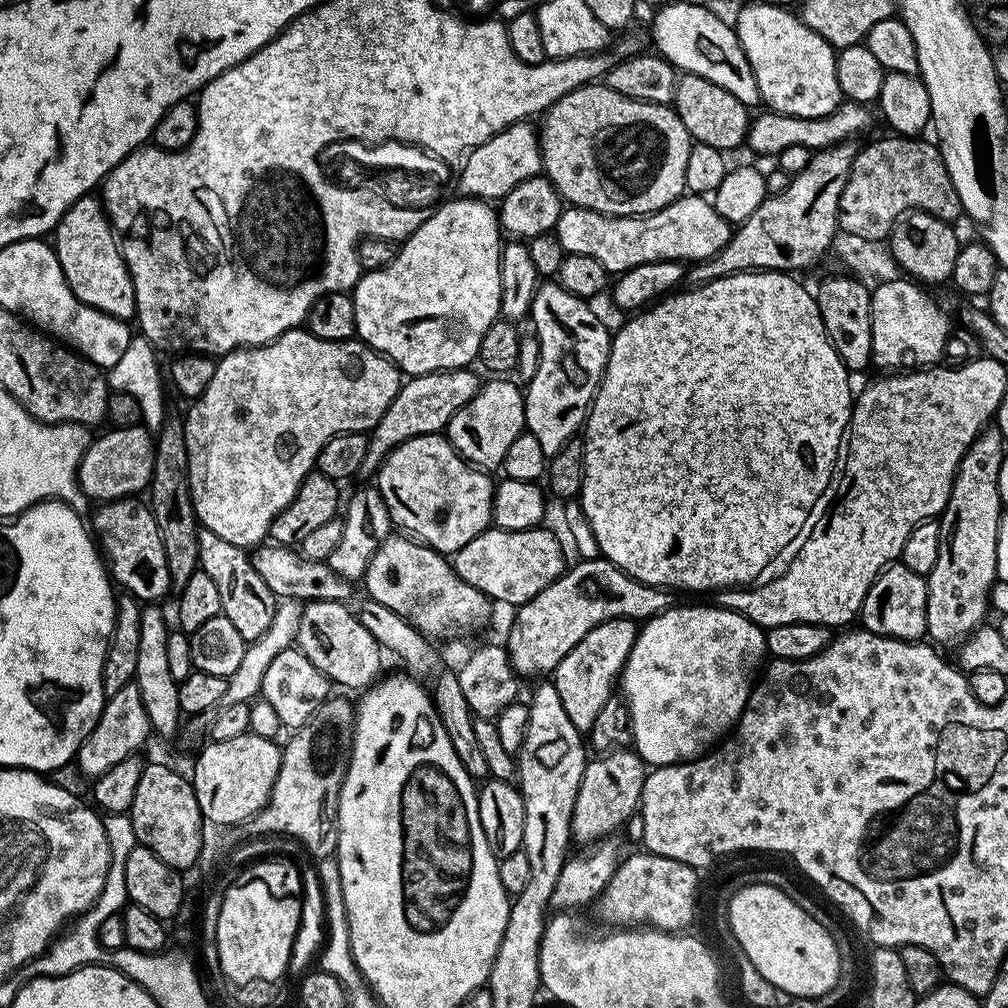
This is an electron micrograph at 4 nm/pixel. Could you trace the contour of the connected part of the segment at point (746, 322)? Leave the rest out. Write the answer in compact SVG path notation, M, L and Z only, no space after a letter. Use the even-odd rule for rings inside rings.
M735 272L733 276L711 280L709 284L689 287L689 292L673 291L651 306L637 311L631 318L625 319L628 321L620 329L615 329L608 365L582 428L584 485L578 501L597 540L599 555L638 582L665 590L689 588L692 592L751 585L752 579L762 575L764 567L796 535L799 537L805 531L813 515L812 507L827 490L832 471L835 468L837 471L842 441L852 419L854 388L852 392L848 385L848 368L841 362L826 334L815 295L807 292L796 280L799 279L787 272ZM816 372L824 372L824 388L815 388L808 381L815 378Z

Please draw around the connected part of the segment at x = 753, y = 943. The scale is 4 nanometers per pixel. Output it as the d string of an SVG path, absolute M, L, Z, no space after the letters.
M770 884L748 885L727 901L729 926L736 942L757 968L758 974L788 998L826 995L839 980L839 952L835 939L782 889Z

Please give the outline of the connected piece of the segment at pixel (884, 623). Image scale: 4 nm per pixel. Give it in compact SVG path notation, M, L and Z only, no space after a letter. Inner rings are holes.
M893 562L876 577L876 581L870 586L866 598L860 607L859 623L867 631L878 634L879 636L889 636L895 640L914 640L919 641L927 633L926 626L926 606L928 605L928 582L927 579L914 570L910 570L903 562Z

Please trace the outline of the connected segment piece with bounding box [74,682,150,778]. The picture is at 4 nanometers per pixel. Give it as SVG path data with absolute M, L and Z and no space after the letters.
M135 682L122 686L118 694L107 697L104 701L104 709L90 734L82 742L82 746L76 751L74 757L75 767L80 767L80 772L87 778L95 778L106 774L110 766L118 766L122 758L135 756L141 750L140 747L150 737L148 719L146 718L146 706L142 706L142 694L138 694L138 686Z

